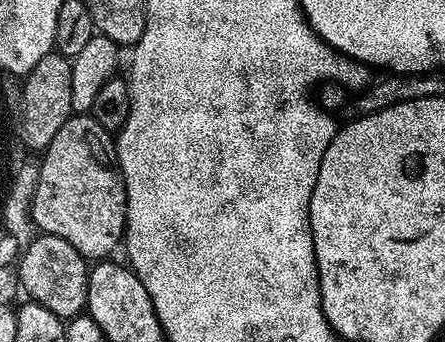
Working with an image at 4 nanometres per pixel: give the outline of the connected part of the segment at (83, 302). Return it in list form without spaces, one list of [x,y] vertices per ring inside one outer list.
[[[37,233],[19,259],[18,286],[21,291],[28,293],[27,297],[38,303],[42,308],[50,308],[54,316],[62,320],[71,320],[85,313],[88,305],[88,272],[90,269],[89,259],[84,258],[71,244],[66,244],[58,236]]]

